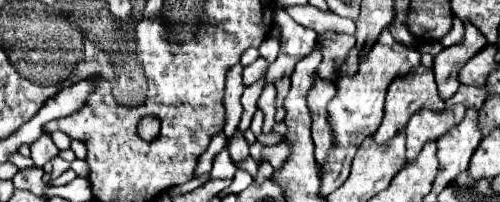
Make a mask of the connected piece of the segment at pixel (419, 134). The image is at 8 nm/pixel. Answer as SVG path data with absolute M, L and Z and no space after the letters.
M456 104L444 111L419 111L405 127L407 133L407 163L413 161L427 141L435 141L451 127L459 124L466 112L463 104Z

